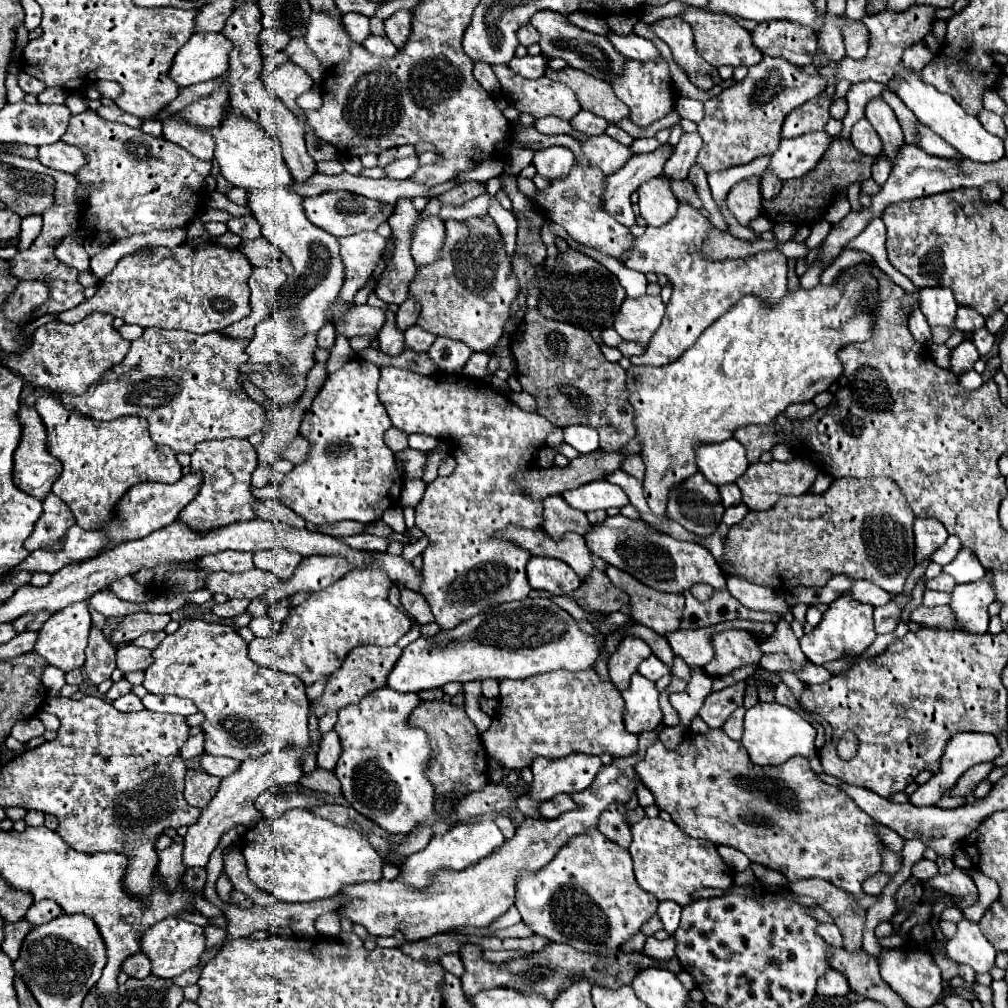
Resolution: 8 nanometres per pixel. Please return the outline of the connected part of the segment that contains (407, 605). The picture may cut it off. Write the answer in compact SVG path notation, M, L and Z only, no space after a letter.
M402 590L400 592L400 602L404 606L404 610L418 622L418 624L430 624L434 622L432 618L432 612L428 610L424 598L418 594L418 592L412 592L412 590Z

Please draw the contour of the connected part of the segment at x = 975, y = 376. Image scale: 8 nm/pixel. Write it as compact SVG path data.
M974 369L964 372L957 378L960 385L966 390L978 389L984 382L982 376Z

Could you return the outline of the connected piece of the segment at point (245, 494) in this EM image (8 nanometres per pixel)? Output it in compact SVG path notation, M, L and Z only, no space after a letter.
M224 438L196 444L196 450L192 452L192 472L202 470L204 484L200 494L180 512L178 520L188 522L188 526L196 526L198 530L214 530L216 526L228 526L228 522L256 518L252 510L254 496L250 494L250 476L256 464L258 454L248 440Z

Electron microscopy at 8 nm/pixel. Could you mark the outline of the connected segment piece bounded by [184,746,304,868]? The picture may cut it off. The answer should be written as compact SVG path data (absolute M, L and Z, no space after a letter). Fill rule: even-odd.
M290 746L288 750L272 752L272 754L266 754L262 758L256 758L256 760L246 760L246 762L240 764L240 768L236 772L232 772L226 778L222 778L220 790L216 792L212 802L204 810L200 810L198 822L188 826L188 834L184 838L184 866L186 868L194 868L194 866L202 866L204 868L224 832L228 832L230 828L234 828L238 824L242 824L246 828L256 826L264 816L262 816L262 812L258 812L254 808L254 800L264 790L268 790L272 786L296 784L300 780L300 776L302 776L302 770L300 770L302 754L304 752L300 748Z

